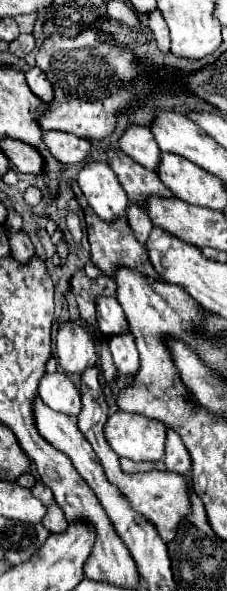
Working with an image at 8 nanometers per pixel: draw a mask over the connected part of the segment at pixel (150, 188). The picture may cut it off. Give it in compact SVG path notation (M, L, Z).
M108 151L108 159L110 159L110 167L116 173L120 185L124 187L124 191L128 193L128 199L132 203L146 203L148 195L160 195L160 197L174 197L172 191L158 179L158 175L154 171L144 169L142 165L138 165L136 161L132 161L128 155L124 155L122 151Z

